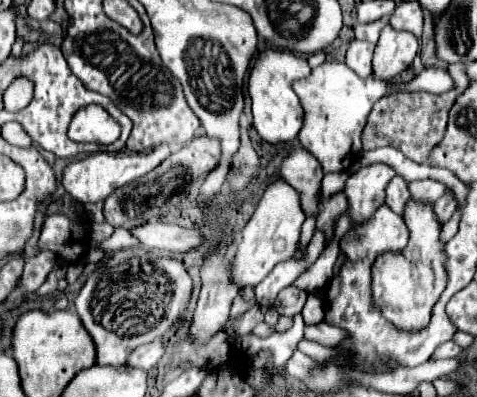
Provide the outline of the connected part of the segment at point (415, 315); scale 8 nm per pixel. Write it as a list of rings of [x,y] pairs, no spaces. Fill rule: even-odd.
[[[410,199],[406,205],[404,221],[410,229],[410,243],[401,252],[390,255],[384,253],[376,259],[372,267],[372,291],[376,305],[380,305],[382,315],[390,323],[404,331],[416,331],[428,325],[430,311],[447,285],[448,276],[444,268],[446,255],[444,244],[438,241],[440,223],[432,205],[422,205]]]

